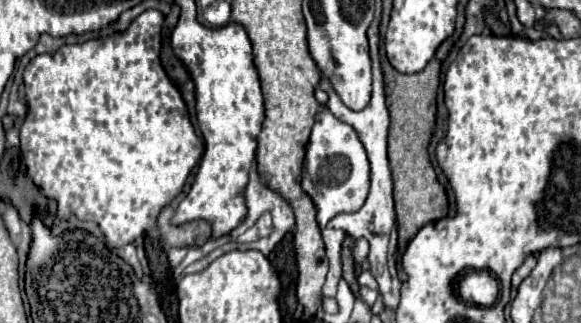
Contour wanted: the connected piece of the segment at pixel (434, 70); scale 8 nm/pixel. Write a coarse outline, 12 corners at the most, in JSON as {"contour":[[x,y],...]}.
{"contour":[[382,59],[398,257],[448,199],[428,159],[440,61]]}

